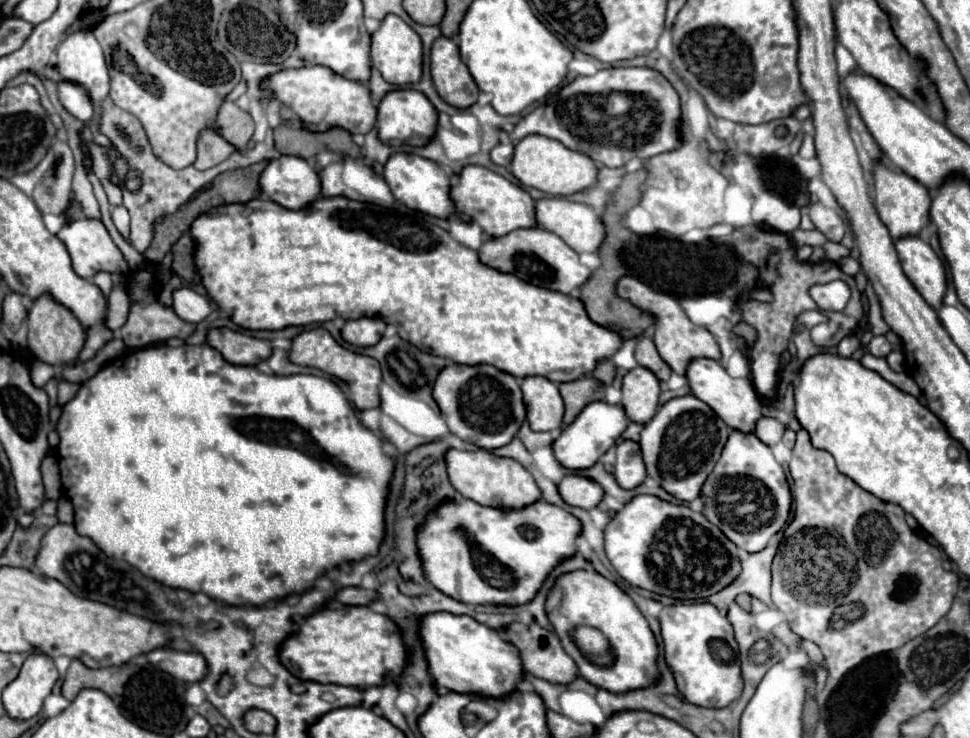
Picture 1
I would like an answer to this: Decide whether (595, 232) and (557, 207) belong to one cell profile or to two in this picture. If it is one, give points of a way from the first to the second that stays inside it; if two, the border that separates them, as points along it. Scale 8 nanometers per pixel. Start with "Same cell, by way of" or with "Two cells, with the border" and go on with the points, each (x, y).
Same cell, by way of (587, 224)

